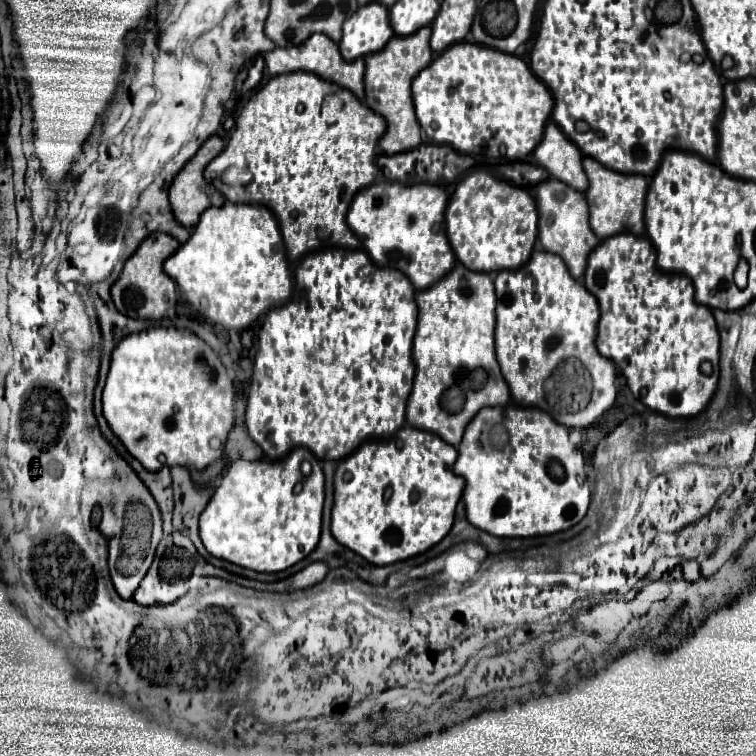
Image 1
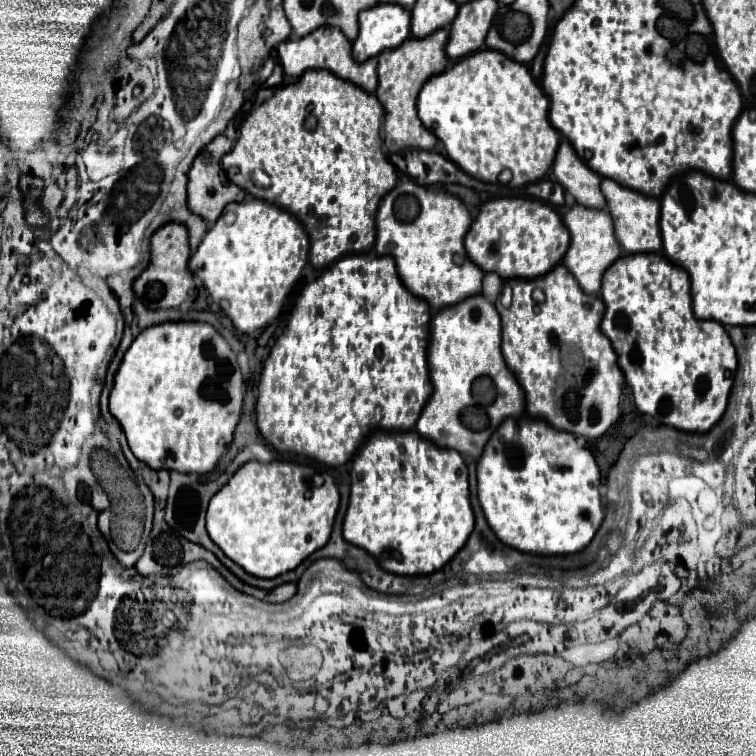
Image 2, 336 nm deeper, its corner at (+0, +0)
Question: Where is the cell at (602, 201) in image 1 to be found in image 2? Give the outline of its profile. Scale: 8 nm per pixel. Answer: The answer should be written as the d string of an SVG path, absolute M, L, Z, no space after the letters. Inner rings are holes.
M611 178L601 180L601 192L607 200L607 210L613 218L615 236L621 244L621 248L631 252L655 252L659 250L659 200L639 194L637 190L631 190L627 186L619 186Z

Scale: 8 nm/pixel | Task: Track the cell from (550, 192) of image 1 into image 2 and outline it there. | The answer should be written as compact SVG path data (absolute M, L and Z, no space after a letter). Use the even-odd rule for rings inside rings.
M575 204L563 214L563 222L571 236L569 248L563 256L563 266L571 270L571 274L577 278L579 286L587 294L597 294L601 288L603 272L607 270L607 266L611 266L611 262L615 262L621 256L621 246L619 242L615 242L611 216L607 214L607 210L593 210L593 208Z

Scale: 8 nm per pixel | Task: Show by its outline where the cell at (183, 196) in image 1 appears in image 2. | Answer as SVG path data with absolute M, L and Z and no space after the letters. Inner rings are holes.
M219 134L211 144L207 144L195 158L191 170L189 170L189 184L187 184L187 208L201 216L209 226L213 226L217 222L217 218L221 216L223 208L229 202L241 202L247 198L245 190L241 190L239 186L235 186L233 182L227 180L227 176L221 170L221 158L223 154L227 154L231 150L233 142L229 138L225 138L223 134Z

